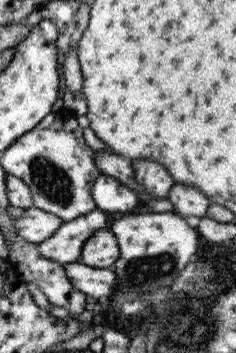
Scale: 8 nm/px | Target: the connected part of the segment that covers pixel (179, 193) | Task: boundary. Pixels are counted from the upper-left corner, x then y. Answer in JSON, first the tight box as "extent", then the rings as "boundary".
{"extent":[166,185,209,223],"boundary":[[[173,185],[169,195],[166,195],[167,200],[171,202],[173,207],[172,213],[195,223],[203,217],[206,217],[206,210],[209,201],[207,197],[197,191],[195,187],[187,187],[187,185]]]}

